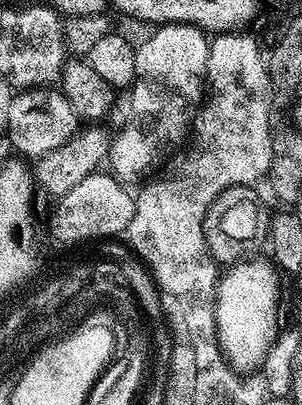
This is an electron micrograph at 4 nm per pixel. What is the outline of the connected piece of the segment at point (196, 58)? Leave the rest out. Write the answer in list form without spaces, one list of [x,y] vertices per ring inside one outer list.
[[[162,24],[150,32],[153,33],[142,44],[136,45],[135,78],[128,93],[129,117],[126,118],[125,125],[118,130],[117,136],[115,132],[109,145],[108,167],[112,175],[126,186],[137,186],[148,181],[158,171],[156,168],[181,143],[184,145],[190,139],[193,120],[197,117],[197,110],[201,107],[207,91],[205,75],[210,37],[194,24]]]

